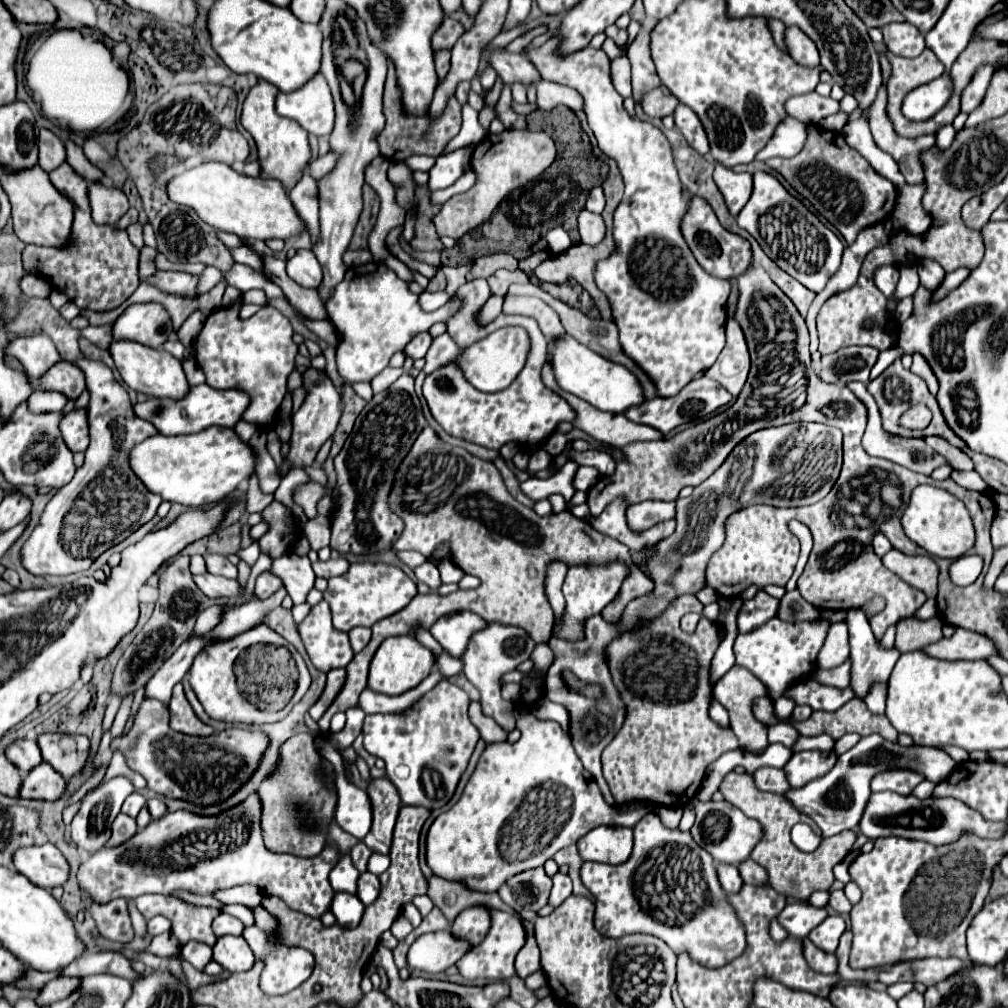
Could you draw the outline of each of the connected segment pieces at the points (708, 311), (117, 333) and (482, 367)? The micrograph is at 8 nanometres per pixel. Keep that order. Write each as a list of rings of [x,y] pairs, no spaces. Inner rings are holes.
[[[552,37],[544,45],[524,51],[544,81],[560,83],[580,93],[580,97],[584,99],[588,125],[596,135],[598,147],[618,163],[626,183],[624,199],[614,211],[612,235],[616,251],[596,263],[594,281],[610,301],[612,319],[620,333],[622,351],[652,379],[658,397],[674,397],[692,381],[692,377],[700,369],[714,365],[725,346],[726,299],[730,295],[730,283],[706,273],[692,257],[680,233],[680,221],[688,204],[672,161],[672,153],[668,153],[665,135],[657,127],[630,117],[624,109],[624,98],[610,81],[610,59],[602,49],[584,47],[572,55],[562,57],[558,53],[558,41],[562,41],[562,37]]]
[[[160,303],[130,305],[114,323],[114,339],[130,339],[148,347],[162,347],[172,327],[170,313]]]
[[[504,327],[498,329],[490,335],[486,335],[484,339],[474,343],[474,351],[462,349],[456,345],[456,341],[444,333],[440,337],[436,337],[428,349],[426,355],[426,365],[424,365],[424,373],[430,375],[434,369],[440,369],[442,365],[454,363],[458,365],[458,369],[462,369],[466,381],[470,385],[474,385],[478,391],[484,393],[498,393],[502,389],[506,389],[516,375],[522,371],[522,365],[526,363],[526,355],[530,349],[530,341],[528,341],[528,333],[522,327]]]

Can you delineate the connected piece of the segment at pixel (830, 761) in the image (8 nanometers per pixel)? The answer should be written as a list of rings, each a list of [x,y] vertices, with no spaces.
[[[800,751],[790,757],[790,761],[784,765],[786,781],[790,781],[790,787],[802,787],[808,781],[822,777],[832,769],[836,763],[836,753],[828,751]]]

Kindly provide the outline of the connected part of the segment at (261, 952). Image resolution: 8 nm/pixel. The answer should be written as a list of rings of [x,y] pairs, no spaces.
[[[244,927],[242,937],[246,939],[246,943],[250,945],[250,949],[254,951],[256,957],[264,959],[264,971],[260,977],[260,987],[264,993],[272,993],[272,995],[284,995],[292,989],[296,989],[300,983],[304,983],[310,973],[312,973],[312,965],[314,959],[306,949],[300,947],[282,947],[282,945],[270,945],[268,943],[268,931],[262,931],[258,927]]]

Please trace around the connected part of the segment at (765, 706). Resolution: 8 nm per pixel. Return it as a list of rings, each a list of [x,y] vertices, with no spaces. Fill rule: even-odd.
[[[754,699],[752,701],[752,713],[758,721],[762,721],[764,725],[776,725],[780,723],[780,719],[774,715],[774,707],[770,707],[772,701],[770,699]]]

